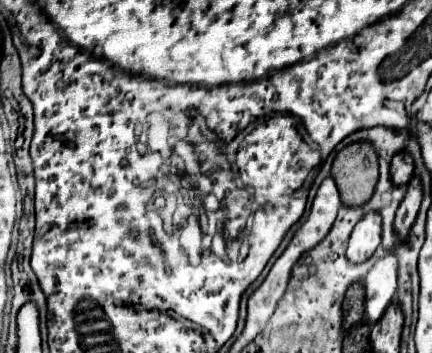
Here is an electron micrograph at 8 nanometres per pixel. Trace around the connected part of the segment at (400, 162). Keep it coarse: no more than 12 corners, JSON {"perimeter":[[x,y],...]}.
{"perimeter":[[396,153],[392,159],[392,181],[406,185],[414,175],[410,153]]}

